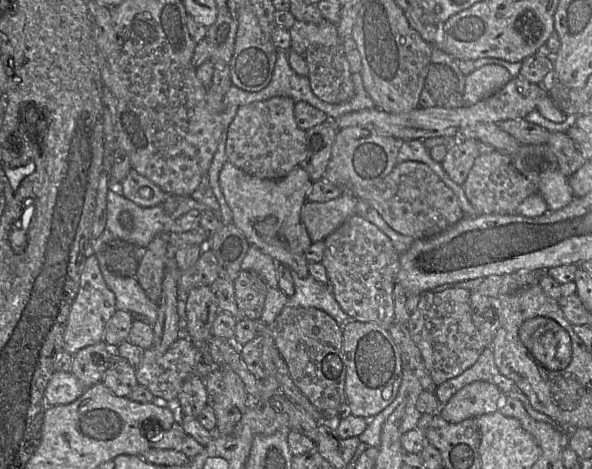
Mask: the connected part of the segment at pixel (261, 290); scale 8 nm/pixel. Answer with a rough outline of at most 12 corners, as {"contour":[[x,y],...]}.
{"contour":[[241,270],[232,281],[244,316],[259,320],[269,286]]}

